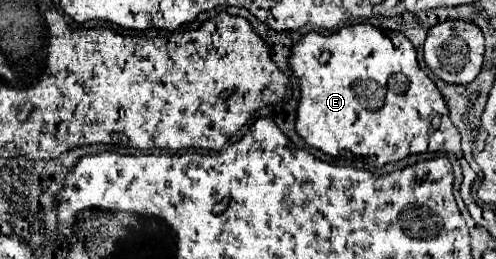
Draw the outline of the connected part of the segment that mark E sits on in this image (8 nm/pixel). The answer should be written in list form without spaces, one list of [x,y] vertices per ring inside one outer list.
[[[368,23],[346,25],[330,35],[320,35],[312,31],[304,35],[298,41],[298,45],[292,47],[290,67],[294,75],[300,79],[300,89],[302,89],[302,99],[296,117],[296,131],[308,145],[328,155],[350,151],[362,157],[376,157],[378,167],[400,161],[408,155],[439,151],[454,153],[462,165],[462,175],[464,175],[460,195],[464,201],[468,201],[466,207],[470,215],[476,211],[476,207],[474,209],[470,207],[478,203],[474,203],[472,185],[468,185],[468,181],[476,181],[476,171],[462,157],[460,133],[448,117],[448,105],[442,93],[438,91],[434,81],[420,69],[416,59],[416,49],[402,33],[392,31],[390,39],[384,29],[372,27]]]

